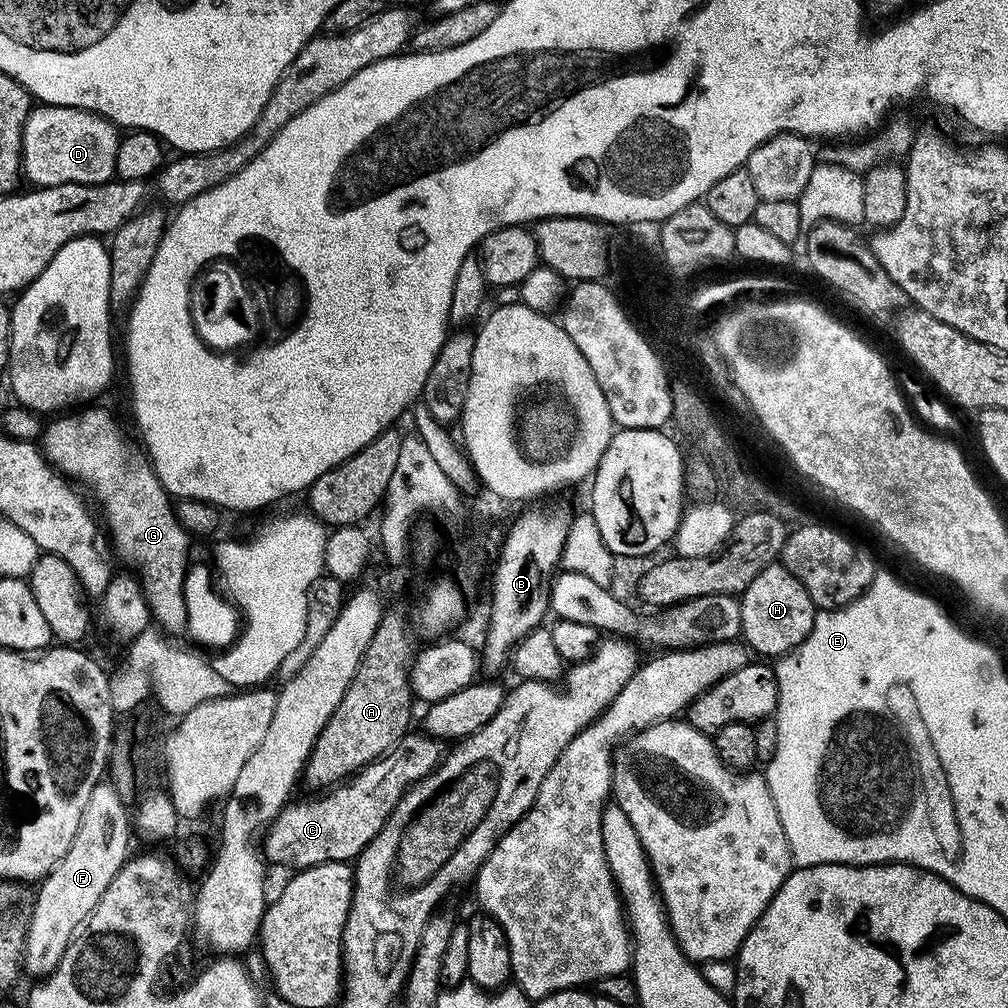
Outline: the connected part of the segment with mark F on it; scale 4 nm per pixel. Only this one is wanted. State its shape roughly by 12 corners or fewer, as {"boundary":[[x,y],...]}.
{"boundary":[[96,784],[39,881],[22,968],[56,970],[129,859],[130,812]]}

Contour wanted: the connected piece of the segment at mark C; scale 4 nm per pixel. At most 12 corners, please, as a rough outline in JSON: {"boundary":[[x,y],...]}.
{"boundary":[[409,731],[263,833],[269,865],[352,862],[442,759]]}

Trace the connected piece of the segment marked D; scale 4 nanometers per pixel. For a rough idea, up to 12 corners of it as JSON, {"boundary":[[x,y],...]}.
{"boundary":[[40,104],[24,123],[23,179],[106,184],[117,125]]}

